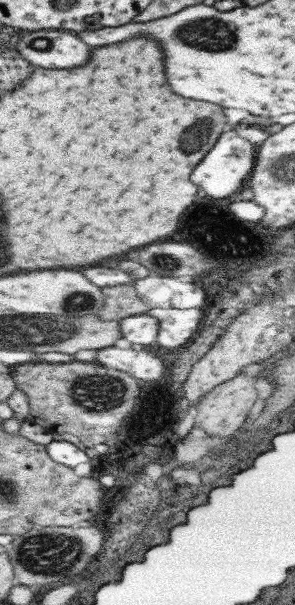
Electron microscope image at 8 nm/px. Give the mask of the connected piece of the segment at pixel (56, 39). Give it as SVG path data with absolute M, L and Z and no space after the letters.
M38 30L17 37L17 50L32 65L46 69L72 69L90 61L91 46L76 33Z

